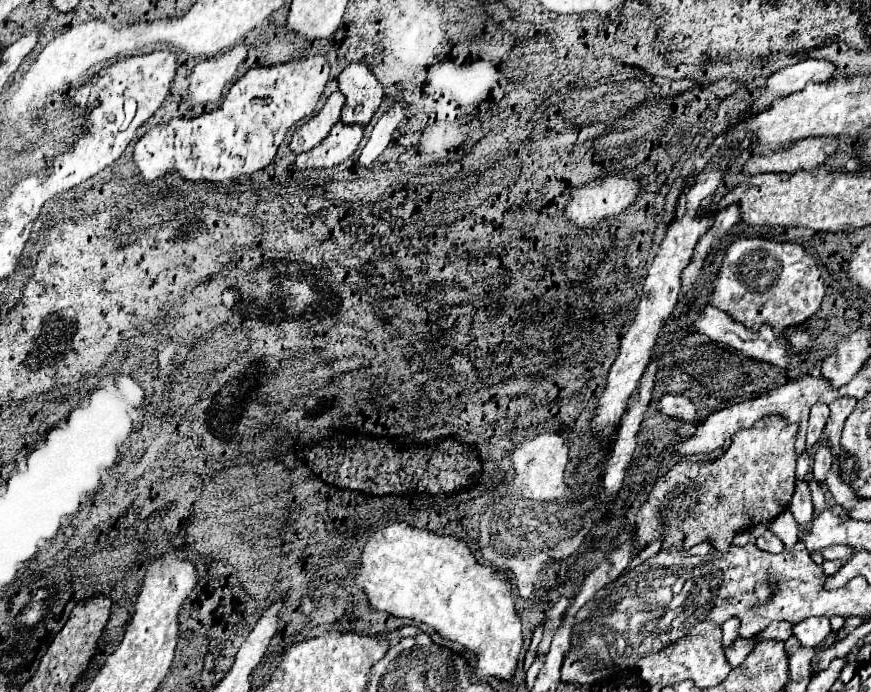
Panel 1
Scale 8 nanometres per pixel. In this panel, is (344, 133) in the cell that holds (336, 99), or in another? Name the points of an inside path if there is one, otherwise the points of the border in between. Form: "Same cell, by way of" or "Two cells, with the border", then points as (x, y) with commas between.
Two cells, with the border (310, 151), (318, 146), (318, 144), (321, 144), (322, 140), (326, 139), (330, 130), (334, 127), (334, 124), (340, 121)

